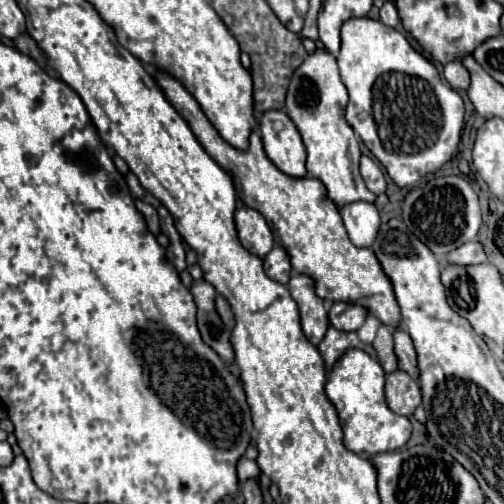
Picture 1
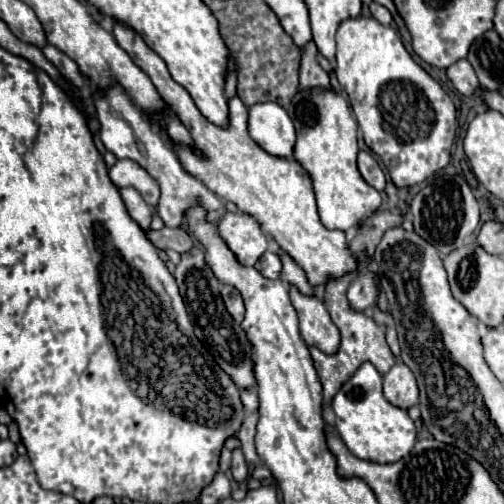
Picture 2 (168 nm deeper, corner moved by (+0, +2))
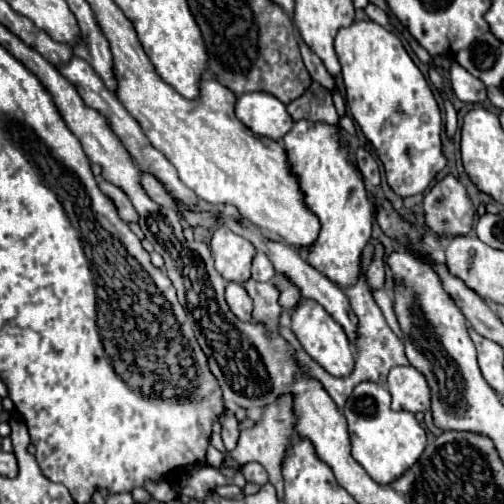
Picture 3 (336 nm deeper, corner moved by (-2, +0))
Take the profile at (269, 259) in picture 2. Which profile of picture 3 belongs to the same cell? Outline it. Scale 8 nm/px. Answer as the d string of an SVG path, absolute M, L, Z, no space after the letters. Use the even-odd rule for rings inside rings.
M257 252L257 254L255 254L251 272L253 272L251 278L257 280L257 282L269 282L269 280L275 278L275 268L271 266L271 260L269 260L263 252Z

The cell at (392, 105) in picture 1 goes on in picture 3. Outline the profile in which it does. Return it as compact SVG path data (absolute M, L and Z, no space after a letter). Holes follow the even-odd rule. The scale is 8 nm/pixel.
M371 20L341 28L335 38L335 52L341 62L347 108L375 146L389 186L403 198L425 192L437 172L447 166L441 142L441 110L425 76L413 64L401 40Z

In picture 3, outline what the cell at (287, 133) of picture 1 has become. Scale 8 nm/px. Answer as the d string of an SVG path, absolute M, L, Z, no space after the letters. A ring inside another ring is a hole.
M267 92L239 96L235 112L251 132L275 142L283 140L283 134L287 134L293 126L293 118L289 116L285 104Z

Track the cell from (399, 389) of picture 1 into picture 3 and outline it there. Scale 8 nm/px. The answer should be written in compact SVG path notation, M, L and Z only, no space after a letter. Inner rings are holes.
M395 366L389 372L387 388L391 392L391 408L407 412L427 412L429 410L429 386L421 372L413 366Z

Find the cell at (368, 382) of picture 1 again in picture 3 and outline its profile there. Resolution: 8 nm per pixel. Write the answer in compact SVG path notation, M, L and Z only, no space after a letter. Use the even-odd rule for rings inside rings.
M377 382L357 384L347 398L343 416L349 426L353 458L379 484L389 484L399 478L407 468L411 468L427 444L427 434L415 420L415 416L411 412L391 410L389 390L385 386L379 386Z

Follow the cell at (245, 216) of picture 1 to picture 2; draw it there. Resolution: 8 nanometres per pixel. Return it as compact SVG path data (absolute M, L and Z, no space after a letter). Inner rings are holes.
M249 214L223 216L219 220L217 232L243 266L253 266L269 248L267 234Z

